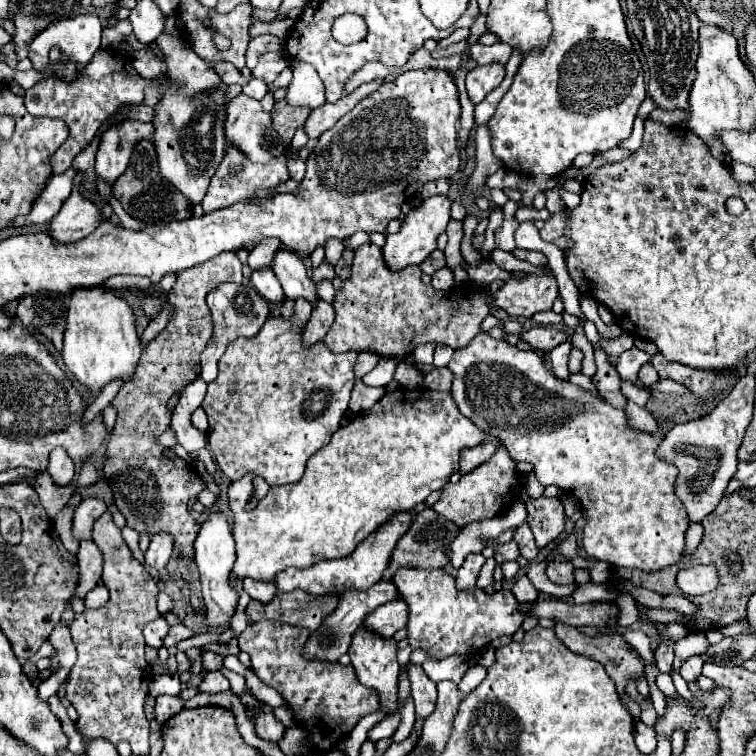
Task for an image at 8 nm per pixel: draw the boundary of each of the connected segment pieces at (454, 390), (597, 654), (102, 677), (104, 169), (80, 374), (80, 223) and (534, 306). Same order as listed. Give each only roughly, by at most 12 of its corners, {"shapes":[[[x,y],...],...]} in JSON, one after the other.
{"shapes":[[[479,333],[449,361],[463,415],[541,485],[583,547],[677,565],[689,517],[659,435]],[[559,623],[559,641],[573,653],[605,665],[619,697],[639,719],[639,705],[625,693],[645,669],[621,635],[585,637]],[[107,511],[111,597],[71,625],[67,699],[87,739],[149,753],[143,627],[159,587]],[[125,121],[101,137],[97,177],[109,185],[127,169],[133,143],[153,123]],[[71,293],[61,355],[93,397],[141,357],[127,301]],[[79,191],[49,221],[47,233],[75,243],[99,227],[101,211]],[[553,275],[511,279],[493,303],[511,317],[529,319],[553,307]]]}

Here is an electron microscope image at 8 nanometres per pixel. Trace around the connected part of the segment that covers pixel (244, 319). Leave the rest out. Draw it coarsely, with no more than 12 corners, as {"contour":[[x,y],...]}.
{"contour":[[219,285],[207,295],[213,337],[201,377],[237,337],[255,337],[269,305],[251,285]]}

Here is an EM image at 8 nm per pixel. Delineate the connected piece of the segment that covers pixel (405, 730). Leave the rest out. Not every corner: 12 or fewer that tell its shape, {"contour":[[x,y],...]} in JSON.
{"contour":[[411,695],[401,707],[401,722],[392,740],[400,743],[411,733],[415,706]]}

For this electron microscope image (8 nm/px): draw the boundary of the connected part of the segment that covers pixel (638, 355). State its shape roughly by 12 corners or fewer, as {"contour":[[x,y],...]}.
{"contour":[[631,347],[619,355],[617,373],[639,383],[637,371],[651,355]]}

